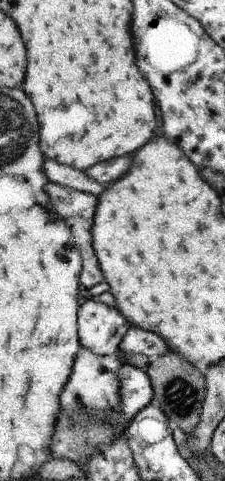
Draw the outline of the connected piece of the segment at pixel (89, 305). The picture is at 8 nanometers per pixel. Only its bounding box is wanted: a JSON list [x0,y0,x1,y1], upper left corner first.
[79,298,132,356]

